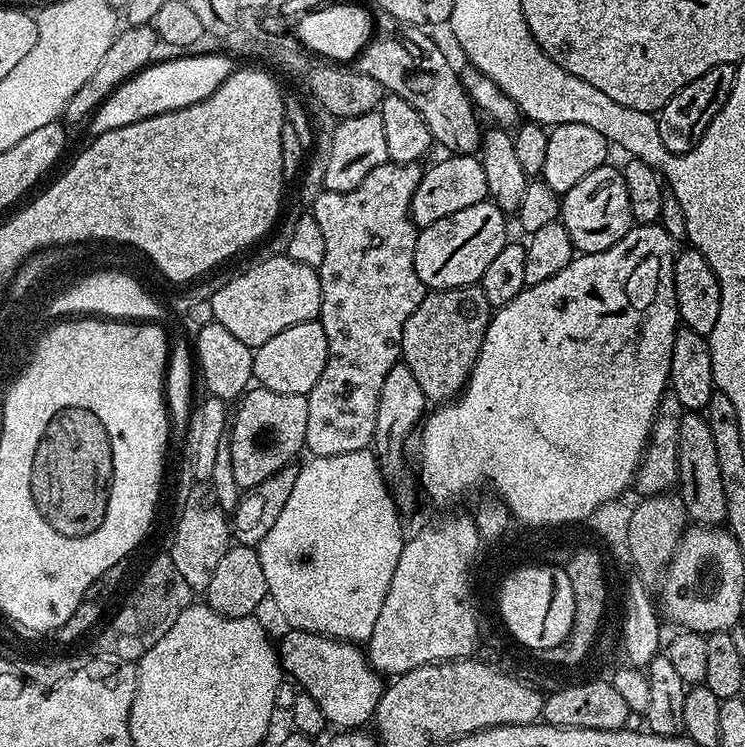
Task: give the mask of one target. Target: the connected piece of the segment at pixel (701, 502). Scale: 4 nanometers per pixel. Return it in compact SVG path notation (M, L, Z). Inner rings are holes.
M688 412L678 430L678 495L688 511L689 521L700 526L720 526L727 521L726 490L722 490L722 473L718 453L714 451L714 434L700 412Z

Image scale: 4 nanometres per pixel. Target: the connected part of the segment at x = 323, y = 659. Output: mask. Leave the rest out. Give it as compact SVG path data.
M295 630L285 631L285 636L278 640L278 655L280 667L285 673L288 672L301 684L303 695L314 698L318 702L318 710L322 710L325 721L329 725L337 724L335 727L340 730L360 730L364 724L373 719L376 714L376 707L382 698L386 684L381 673L377 672L368 662L367 655L360 652L355 643L346 640L335 640L329 636L319 636L313 632L298 632Z

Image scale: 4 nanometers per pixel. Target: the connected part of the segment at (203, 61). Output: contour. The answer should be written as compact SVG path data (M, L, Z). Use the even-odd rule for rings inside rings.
M222 52L184 56L170 61L152 63L122 83L99 105L88 122L93 137L133 125L134 122L156 117L158 114L184 109L188 105L212 96L214 90L232 76L235 59Z

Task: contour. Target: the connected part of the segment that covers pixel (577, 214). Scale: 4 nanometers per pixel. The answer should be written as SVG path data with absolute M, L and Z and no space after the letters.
M619 167L599 168L586 174L578 186L563 193L562 223L566 226L572 247L577 253L604 252L618 243L634 226L623 171Z

